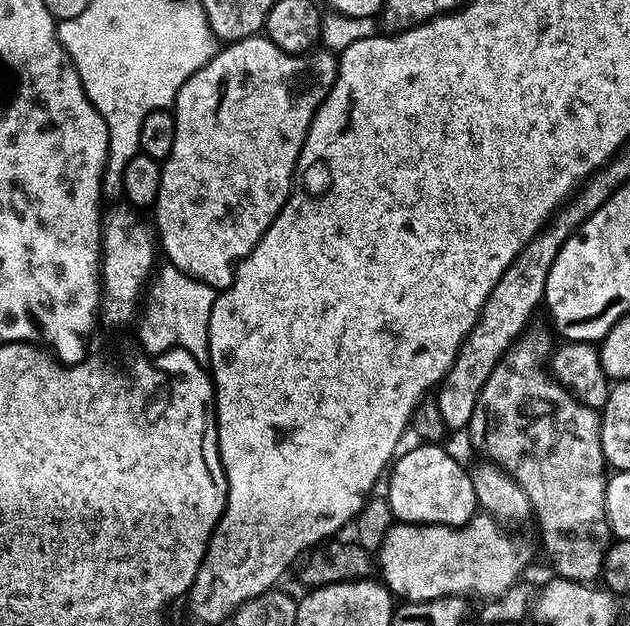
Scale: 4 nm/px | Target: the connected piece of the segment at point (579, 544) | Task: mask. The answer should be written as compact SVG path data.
M525 342L517 343L510 349L505 356L498 362L498 366L494 366L494 370L490 374L490 378L482 386L480 397L476 403L476 409L472 415L472 421L468 423L467 428L490 428L490 442L494 442L494 459L493 463L503 468L505 472L510 473L518 482L518 486L522 486L522 490L526 490L526 498L530 498L532 503L532 511L534 520L540 523L540 536L544 539L544 552L550 559L556 560L552 564L552 568L557 577L561 580L573 580L579 584L586 584L596 579L603 573L604 559L608 553L608 545L610 543L610 533L608 531L608 519L606 518L606 502L604 501L604 491L608 485L606 479L606 461L602 454L602 442L600 441L600 418L595 408L588 408L585 404L581 404L571 393L565 391L555 379L540 369L540 352L536 348L531 348Z

